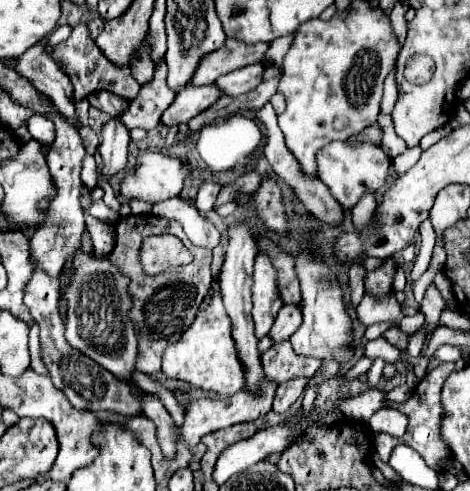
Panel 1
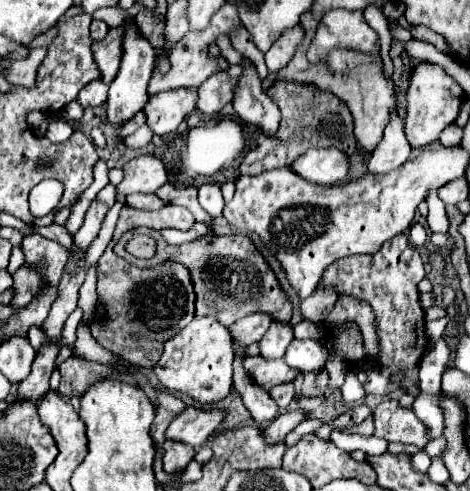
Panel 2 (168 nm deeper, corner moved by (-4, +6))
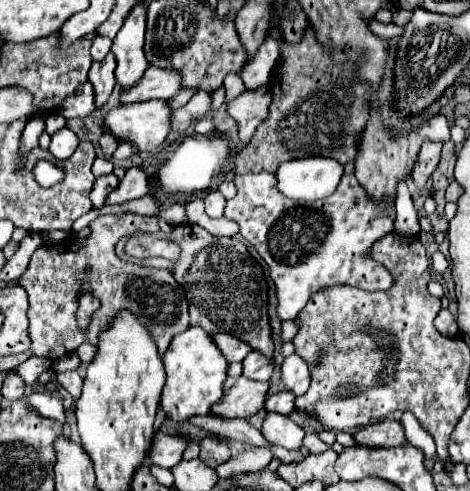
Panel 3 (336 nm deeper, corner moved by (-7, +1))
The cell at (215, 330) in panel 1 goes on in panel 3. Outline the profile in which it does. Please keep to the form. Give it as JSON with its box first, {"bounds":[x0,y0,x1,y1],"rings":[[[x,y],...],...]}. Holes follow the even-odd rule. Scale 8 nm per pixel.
{"bounds":[159,327,227,423],"rings":[[[189,327],[187,331],[173,337],[167,353],[163,355],[163,361],[165,361],[167,381],[159,399],[159,407],[165,411],[165,417],[175,423],[185,423],[195,415],[207,415],[209,407],[215,401],[219,401],[219,395],[223,393],[223,381],[227,379],[227,361],[223,361],[223,355],[219,355],[219,349],[215,349],[211,337],[203,333],[203,329],[199,327]]]}

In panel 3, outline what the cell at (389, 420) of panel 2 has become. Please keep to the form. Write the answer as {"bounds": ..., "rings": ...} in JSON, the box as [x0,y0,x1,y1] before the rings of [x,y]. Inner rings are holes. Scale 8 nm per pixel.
{"bounds":[353,419,405,447],"rings":[[[385,419],[385,421],[379,421],[379,423],[367,425],[359,431],[355,431],[353,439],[359,445],[367,445],[367,447],[395,447],[395,445],[405,443],[403,427],[395,419]]]}

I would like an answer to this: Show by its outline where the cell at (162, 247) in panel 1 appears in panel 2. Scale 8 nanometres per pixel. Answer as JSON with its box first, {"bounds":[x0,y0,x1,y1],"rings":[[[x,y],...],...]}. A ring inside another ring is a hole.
{"bounds":[114,227,292,326],"rings":[[[138,227],[122,235],[114,247],[114,252],[118,257],[123,258],[128,255],[125,252],[125,245],[130,242],[134,232],[136,234],[146,234],[156,240],[156,256],[152,260],[140,260],[134,258],[134,266],[138,268],[148,268],[148,266],[158,266],[162,262],[180,262],[190,268],[192,272],[192,282],[196,288],[196,316],[216,316],[224,326],[232,326],[238,318],[244,318],[252,312],[266,312],[272,316],[276,322],[288,322],[292,318],[292,302],[288,300],[286,292],[282,290],[276,274],[272,272],[270,264],[264,260],[264,256],[258,252],[254,242],[248,236],[242,234],[232,234],[232,236],[220,236],[216,238],[214,234],[186,242],[180,246],[168,244],[158,230],[150,230],[146,227]]]}

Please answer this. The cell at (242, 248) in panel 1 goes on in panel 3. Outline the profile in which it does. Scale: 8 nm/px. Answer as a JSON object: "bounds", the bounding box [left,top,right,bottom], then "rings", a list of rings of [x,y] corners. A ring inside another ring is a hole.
{"bounds":[263,413,305,451],"rings":[[[267,413],[265,423],[263,423],[263,435],[267,441],[271,441],[275,445],[299,451],[303,447],[305,431],[285,415]]]}

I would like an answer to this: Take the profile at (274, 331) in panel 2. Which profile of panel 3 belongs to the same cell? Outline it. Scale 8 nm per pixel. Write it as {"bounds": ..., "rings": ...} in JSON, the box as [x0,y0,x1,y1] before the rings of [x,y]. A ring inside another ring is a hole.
{"bounds":[243,351,273,381],"rings":[[[251,351],[245,359],[243,359],[243,375],[247,379],[253,379],[253,381],[269,381],[273,373],[273,359],[267,361],[263,357],[259,357],[259,353]]]}

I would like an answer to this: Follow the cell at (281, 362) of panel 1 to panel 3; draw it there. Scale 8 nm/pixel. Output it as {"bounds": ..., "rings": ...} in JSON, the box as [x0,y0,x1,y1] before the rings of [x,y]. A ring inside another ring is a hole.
{"bounds":[209,377,269,419],"rings":[[[227,377],[221,399],[211,405],[209,413],[223,419],[249,419],[265,403],[269,383],[247,381],[241,377]]]}

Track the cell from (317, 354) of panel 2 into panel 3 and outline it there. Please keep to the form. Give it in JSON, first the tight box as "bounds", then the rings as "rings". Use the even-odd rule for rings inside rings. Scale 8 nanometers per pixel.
{"bounds":[281,357,309,395],"rings":[[[287,357],[281,365],[281,381],[293,395],[303,395],[309,389],[309,369],[301,357]]]}

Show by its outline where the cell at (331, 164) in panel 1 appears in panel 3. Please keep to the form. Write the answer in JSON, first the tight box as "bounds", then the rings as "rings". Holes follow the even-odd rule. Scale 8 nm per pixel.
{"bounds":[275,157,343,201],"rings":[[[329,157],[283,161],[275,173],[277,189],[293,201],[317,201],[335,191],[343,167]]]}

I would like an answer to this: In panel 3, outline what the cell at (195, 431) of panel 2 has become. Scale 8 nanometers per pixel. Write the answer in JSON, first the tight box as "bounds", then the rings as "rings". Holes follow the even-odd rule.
{"bounds":[147,431,189,469],"rings":[[[155,431],[147,457],[151,465],[173,469],[181,461],[187,443],[189,443],[187,437],[171,437],[171,435],[165,435],[163,431]]]}

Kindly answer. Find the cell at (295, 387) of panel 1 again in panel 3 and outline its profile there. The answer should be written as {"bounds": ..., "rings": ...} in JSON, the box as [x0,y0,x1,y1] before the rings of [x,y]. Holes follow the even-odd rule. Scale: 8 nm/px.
{"bounds":[265,391,295,415],"rings":[[[281,391],[281,393],[271,395],[271,397],[265,401],[265,409],[271,411],[271,413],[289,415],[289,413],[293,411],[293,401],[295,401],[295,395],[291,395],[289,391]]]}

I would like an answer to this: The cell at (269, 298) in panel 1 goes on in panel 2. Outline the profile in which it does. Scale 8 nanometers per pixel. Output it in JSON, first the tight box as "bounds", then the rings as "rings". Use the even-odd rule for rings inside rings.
{"bounds":[228,312,272,344],"rings":[[[254,312],[242,320],[236,320],[236,324],[232,324],[228,330],[234,340],[240,340],[242,344],[252,344],[264,336],[270,322],[272,318],[266,316],[264,312]]]}

